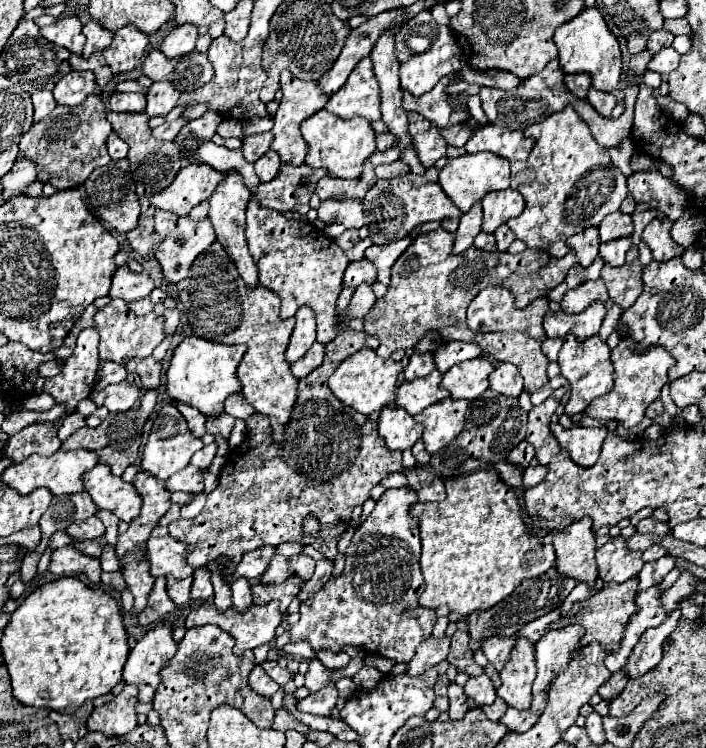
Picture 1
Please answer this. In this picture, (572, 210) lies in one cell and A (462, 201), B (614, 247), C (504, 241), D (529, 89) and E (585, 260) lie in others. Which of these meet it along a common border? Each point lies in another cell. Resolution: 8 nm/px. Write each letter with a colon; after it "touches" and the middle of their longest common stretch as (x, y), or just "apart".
A: touches (510, 174)
B: apart
C: touches (511, 230)
D: touches (546, 118)
E: touches (577, 233)

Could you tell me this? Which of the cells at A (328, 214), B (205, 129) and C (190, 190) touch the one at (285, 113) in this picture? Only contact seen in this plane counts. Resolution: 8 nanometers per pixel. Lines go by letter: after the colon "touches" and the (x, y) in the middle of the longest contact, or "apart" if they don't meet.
A: apart
B: apart
C: apart

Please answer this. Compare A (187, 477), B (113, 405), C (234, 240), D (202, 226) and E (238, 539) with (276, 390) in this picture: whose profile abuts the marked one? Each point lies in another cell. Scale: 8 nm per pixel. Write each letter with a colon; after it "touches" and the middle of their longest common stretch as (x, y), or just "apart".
A: apart
B: apart
C: touches (235, 266)
D: touches (193, 262)
E: touches (288, 422)

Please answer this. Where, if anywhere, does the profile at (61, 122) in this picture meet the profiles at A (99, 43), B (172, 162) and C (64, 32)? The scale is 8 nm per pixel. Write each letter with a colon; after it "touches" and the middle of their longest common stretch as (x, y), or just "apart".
A: apart
B: touches (109, 121)
C: apart

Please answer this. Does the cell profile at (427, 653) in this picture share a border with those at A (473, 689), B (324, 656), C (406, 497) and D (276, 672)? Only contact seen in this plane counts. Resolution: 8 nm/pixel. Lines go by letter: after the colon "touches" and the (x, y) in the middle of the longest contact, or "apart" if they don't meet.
A: apart
B: apart
C: touches (417, 647)
D: apart

